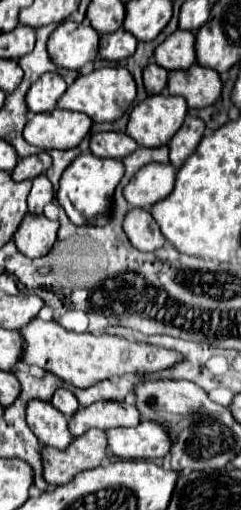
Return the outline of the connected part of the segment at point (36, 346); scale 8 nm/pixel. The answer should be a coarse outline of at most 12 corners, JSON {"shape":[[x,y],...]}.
{"shape":[[31,320],[25,364],[89,388],[173,368],[183,354]]}

